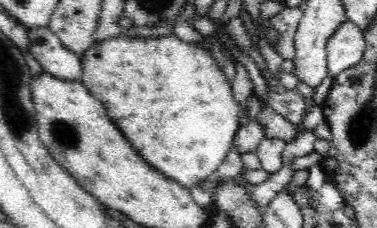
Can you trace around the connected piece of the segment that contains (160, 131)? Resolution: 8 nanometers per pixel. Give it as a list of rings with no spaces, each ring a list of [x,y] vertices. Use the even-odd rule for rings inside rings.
[[[119,36],[119,38],[111,38],[101,43],[95,43],[82,57],[82,70],[80,80],[91,90],[91,94],[101,100],[107,108],[109,118],[113,120],[113,124],[119,126],[119,130],[125,134],[125,138],[133,144],[133,148],[139,152],[139,156],[143,156],[153,168],[157,168],[163,176],[171,178],[175,182],[181,184],[185,188],[193,188],[199,185],[203,180],[207,180],[212,175],[216,175],[216,170],[225,162],[227,153],[232,149],[233,142],[238,139],[237,134],[240,130],[239,118],[241,117],[242,104],[236,102],[233,91],[231,91],[231,83],[227,76],[217,65],[217,61],[213,59],[211,53],[195,42],[181,42],[175,36],[165,36],[165,38],[127,38],[127,36]]]

